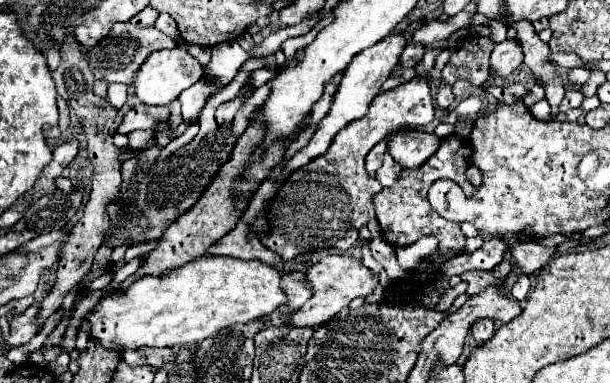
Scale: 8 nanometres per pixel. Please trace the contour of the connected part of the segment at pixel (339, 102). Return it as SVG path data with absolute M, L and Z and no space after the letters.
M395 31L395 33L387 35L385 39L381 39L379 43L375 43L373 47L369 47L369 49L365 49L365 51L361 51L361 53L357 53L353 57L353 61L349 63L347 71L343 73L341 85L339 85L339 89L335 93L335 99L333 99L333 105L331 105L327 117L319 123L319 127L317 127L313 139L309 141L309 145L305 149L301 149L291 161L287 161L285 173L281 175L279 181L283 181L285 177L289 177L289 173L293 169L297 169L297 165L305 165L305 161L311 161L313 157L319 157L319 153L325 153L325 149L329 147L329 141L333 141L335 133L339 133L349 121L361 119L367 113L369 103L381 91L383 81L391 75L391 71L399 63L399 57L401 57L403 49L405 49L405 35L403 35L403 31Z

